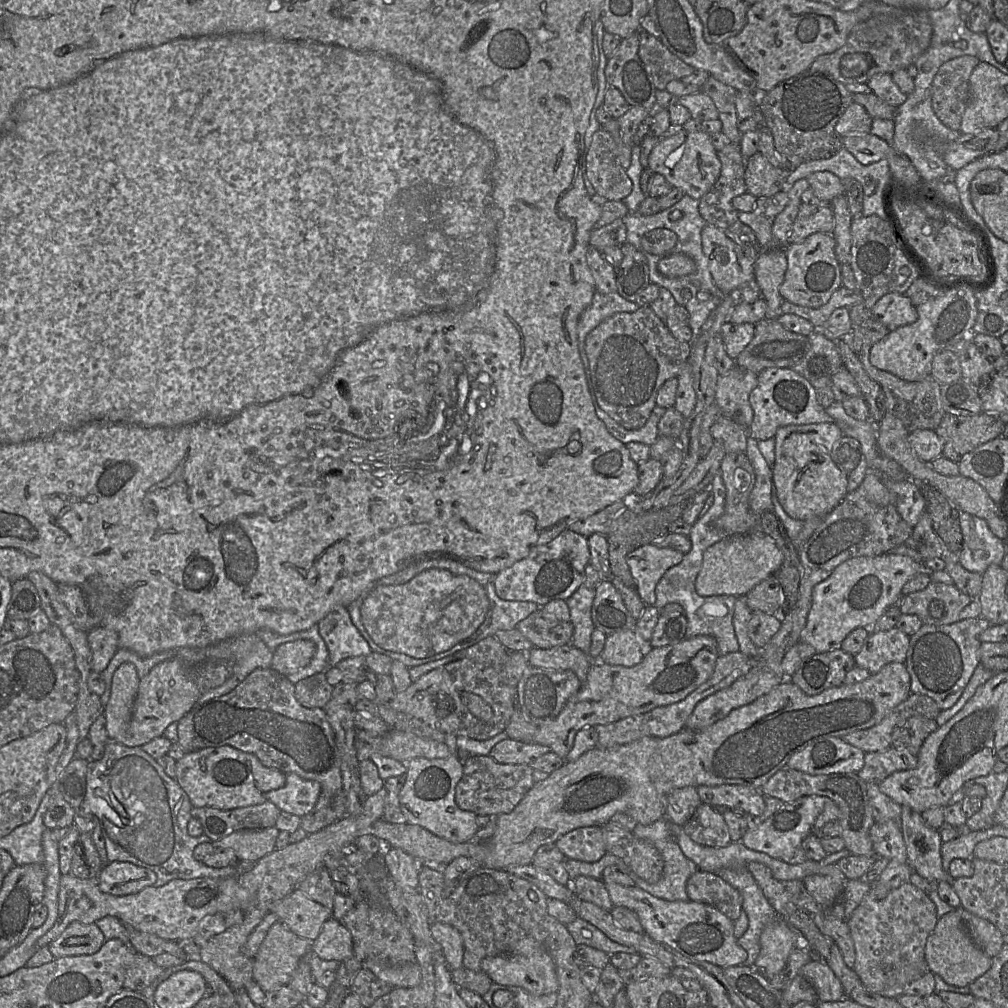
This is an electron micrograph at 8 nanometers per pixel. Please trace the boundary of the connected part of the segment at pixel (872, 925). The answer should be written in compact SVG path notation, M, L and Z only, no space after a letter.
M910 882L903 883L882 900L865 895L846 922L855 947L853 970L873 993L887 987L889 972L925 960L925 945L937 924L936 906L929 896Z

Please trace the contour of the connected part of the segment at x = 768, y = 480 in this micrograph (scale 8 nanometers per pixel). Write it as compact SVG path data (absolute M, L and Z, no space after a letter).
M752 436L747 438L746 455L755 472L755 484L749 495L749 507L761 515L766 510L773 510L772 503L772 467L766 462L758 448L758 440Z

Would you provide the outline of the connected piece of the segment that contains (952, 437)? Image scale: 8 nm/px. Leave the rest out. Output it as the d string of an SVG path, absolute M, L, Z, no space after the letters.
M945 413L935 431L943 443L942 455L958 463L976 447L1001 436L1005 424L1006 418L996 413Z

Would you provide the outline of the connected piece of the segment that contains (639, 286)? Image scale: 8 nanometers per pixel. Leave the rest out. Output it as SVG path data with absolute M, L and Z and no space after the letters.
M629 242L620 248L623 260L615 268L617 292L626 300L637 302L641 292L650 284L646 252L636 249Z

